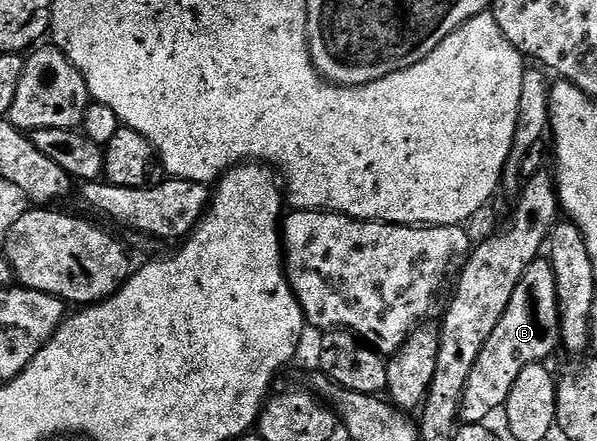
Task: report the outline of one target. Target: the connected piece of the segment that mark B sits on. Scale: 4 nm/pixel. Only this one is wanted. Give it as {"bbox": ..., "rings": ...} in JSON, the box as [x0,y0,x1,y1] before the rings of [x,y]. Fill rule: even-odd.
{"bbox":[459,259,560,425],"rings":[[[540,259],[521,275],[521,283],[517,283],[517,291],[513,291],[513,299],[509,299],[501,323],[497,323],[493,335],[489,335],[489,343],[481,347],[481,355],[477,355],[473,371],[469,371],[469,383],[465,383],[465,395],[459,408],[460,422],[481,425],[488,420],[486,417],[498,414],[509,399],[509,391],[513,391],[517,375],[521,375],[525,367],[546,362],[546,357],[553,356],[560,345],[557,283],[550,260]]]}

